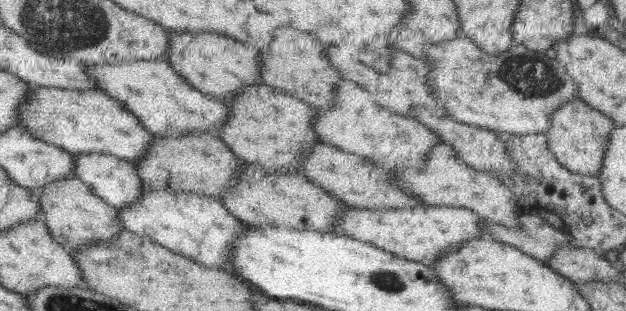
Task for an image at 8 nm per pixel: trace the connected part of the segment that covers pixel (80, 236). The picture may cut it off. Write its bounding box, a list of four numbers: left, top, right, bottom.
[37,176,124,250]

